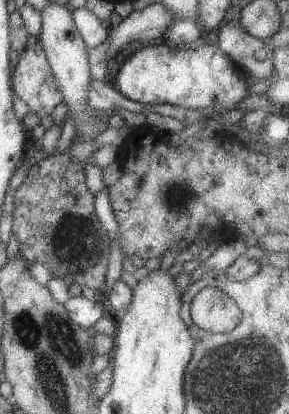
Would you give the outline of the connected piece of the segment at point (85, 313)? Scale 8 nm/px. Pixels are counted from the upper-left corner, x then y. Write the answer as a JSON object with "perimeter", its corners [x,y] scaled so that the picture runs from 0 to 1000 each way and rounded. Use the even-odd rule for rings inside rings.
{"perimeter":[[[287,713],[239,717],[221,729],[221,742],[235,766],[266,787],[311,800],[343,768],[374,758],[374,746],[343,725],[343,713],[318,725]]]}

